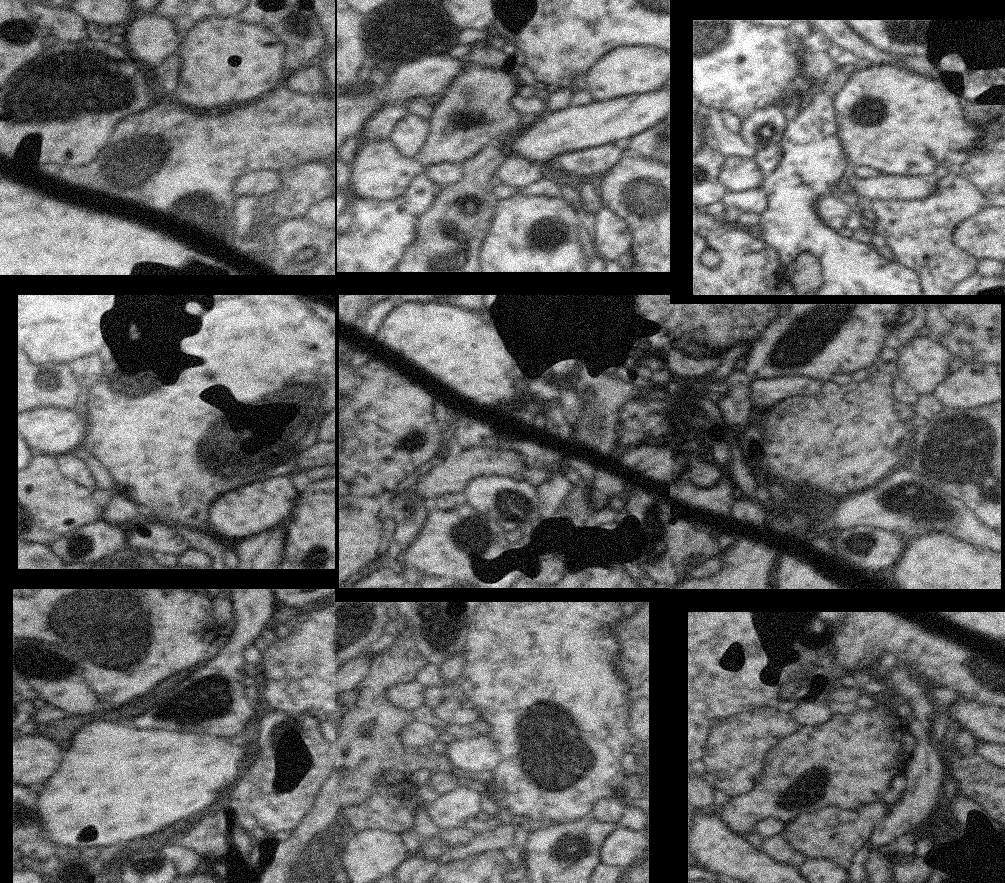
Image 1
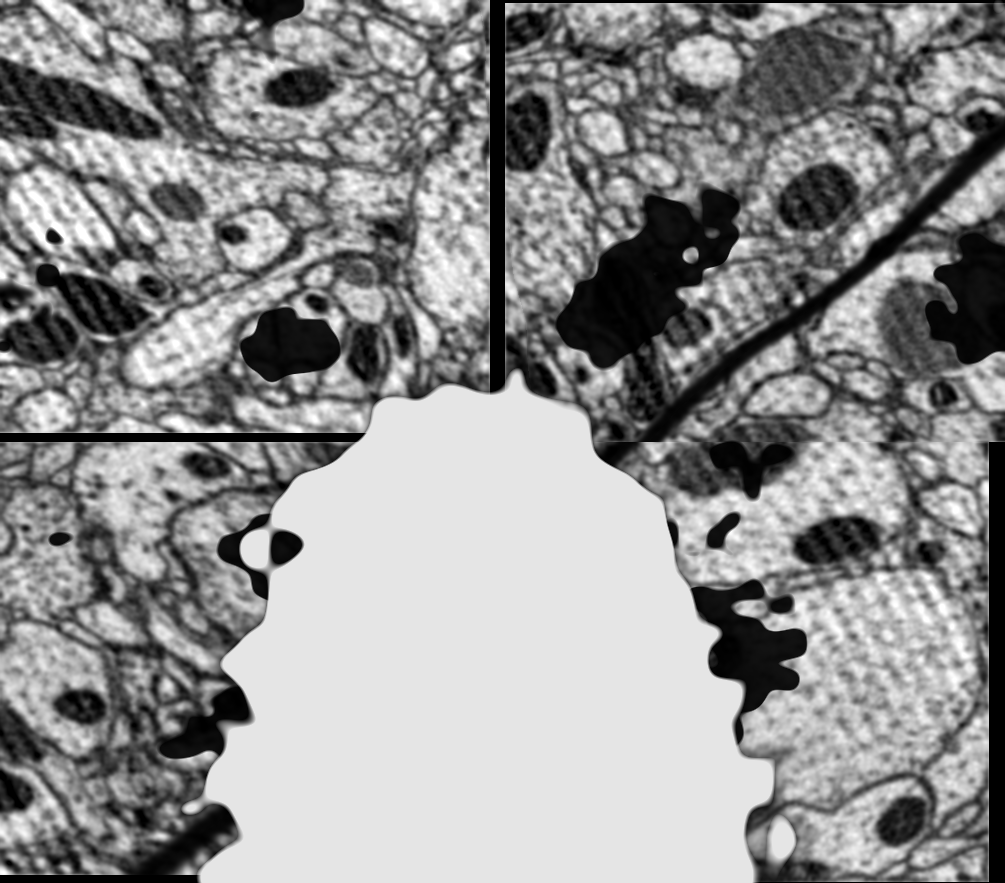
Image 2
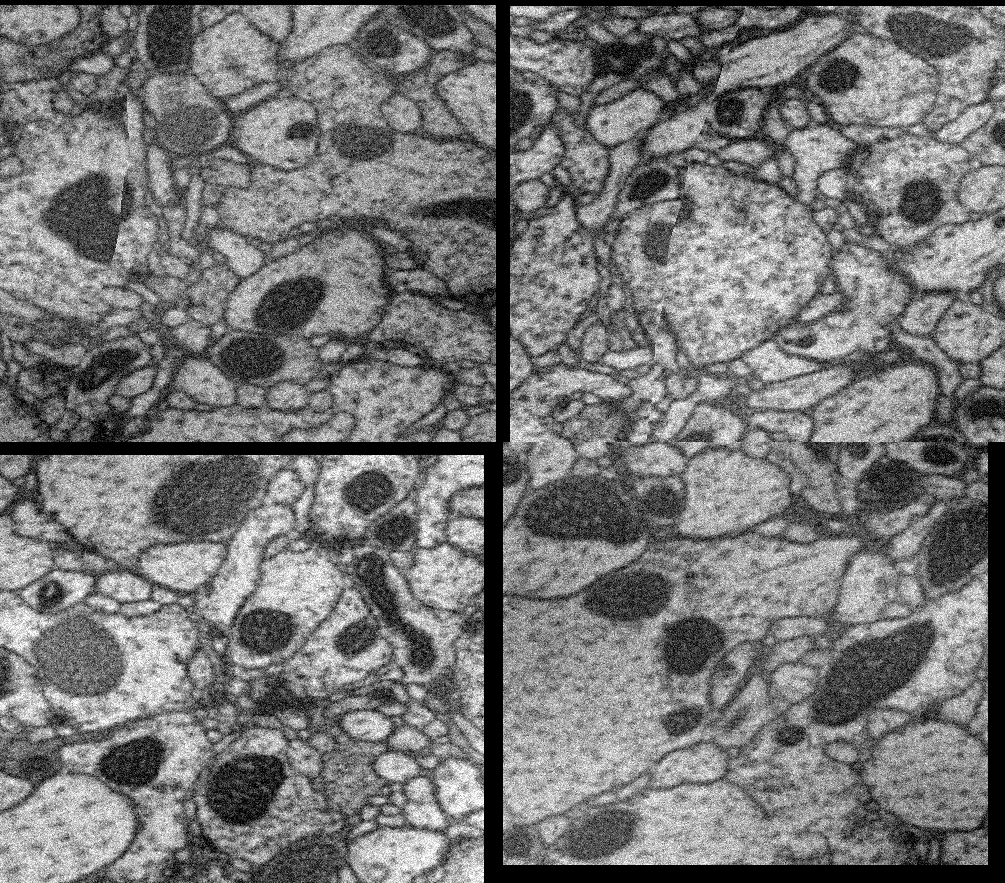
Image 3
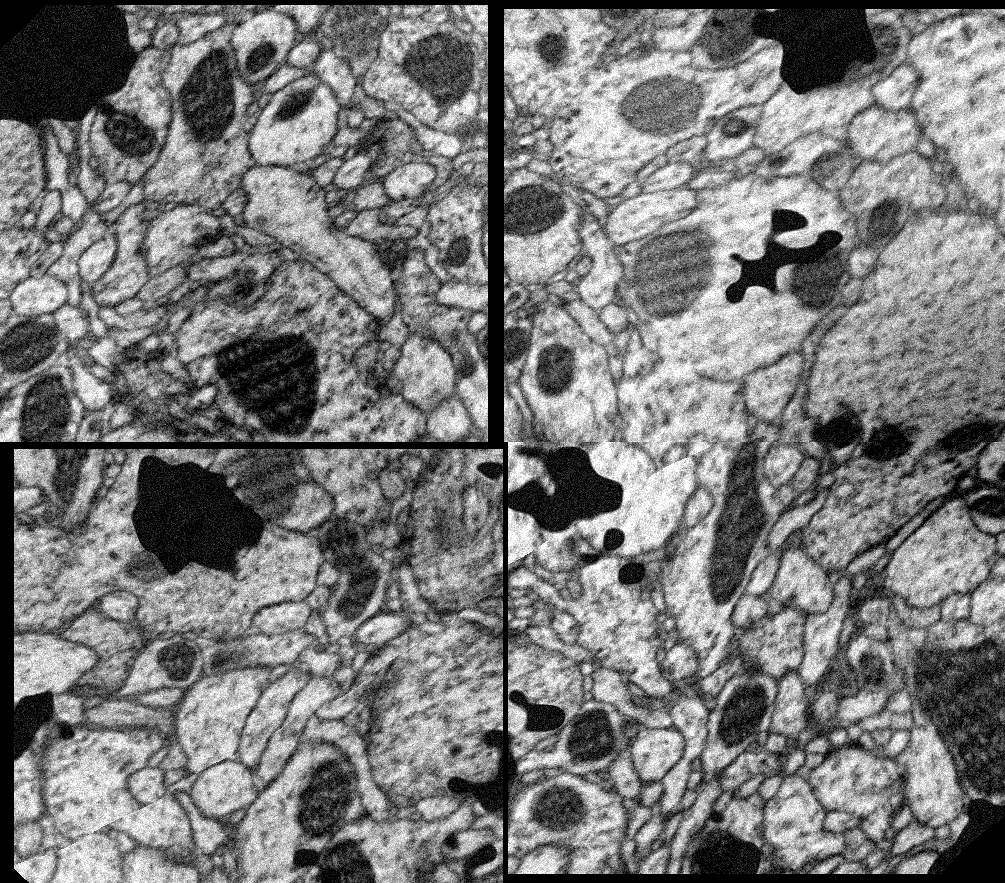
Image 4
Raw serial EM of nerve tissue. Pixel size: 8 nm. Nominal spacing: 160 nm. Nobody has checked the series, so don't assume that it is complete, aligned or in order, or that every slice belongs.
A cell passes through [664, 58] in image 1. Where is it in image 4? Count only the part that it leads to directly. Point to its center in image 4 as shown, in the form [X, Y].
[655, 751]

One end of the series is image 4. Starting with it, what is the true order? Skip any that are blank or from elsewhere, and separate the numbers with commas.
4, 3, 2, 1

